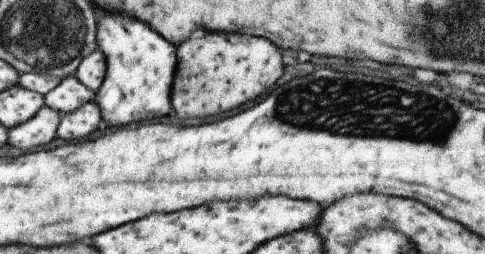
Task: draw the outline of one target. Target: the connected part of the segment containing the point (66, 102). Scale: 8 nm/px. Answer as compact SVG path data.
M74 75L63 76L57 88L44 96L45 106L57 110L58 113L68 114L93 101L95 92L85 86Z

